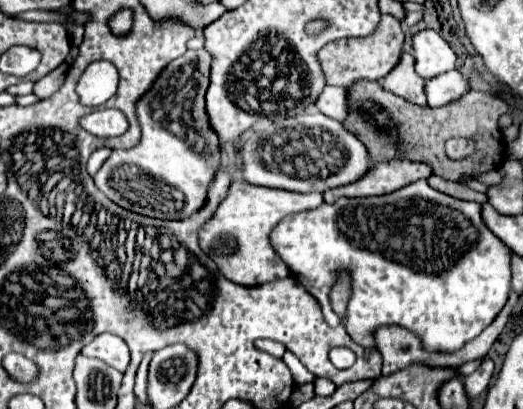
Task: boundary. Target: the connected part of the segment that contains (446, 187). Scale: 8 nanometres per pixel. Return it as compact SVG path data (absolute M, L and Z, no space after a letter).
M432 175L428 179L428 185L434 187L436 191L440 193L446 193L446 195L452 195L456 199L464 199L464 201L478 201L478 203L486 203L488 197L484 193L478 193L474 189L470 189L468 185L462 185L462 183L452 183L452 181L446 181L446 179L440 179L436 175Z

